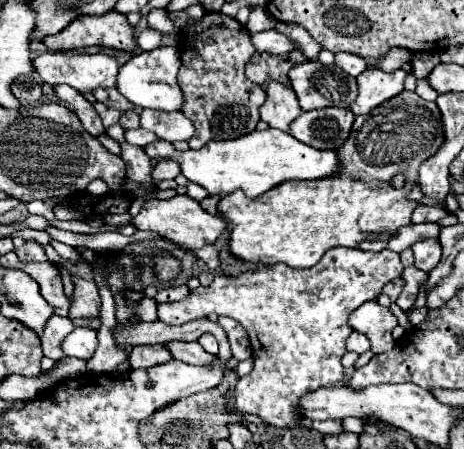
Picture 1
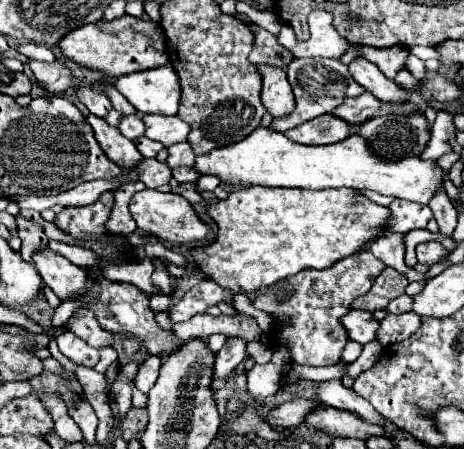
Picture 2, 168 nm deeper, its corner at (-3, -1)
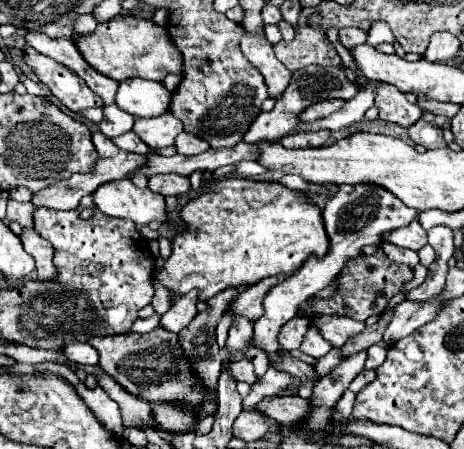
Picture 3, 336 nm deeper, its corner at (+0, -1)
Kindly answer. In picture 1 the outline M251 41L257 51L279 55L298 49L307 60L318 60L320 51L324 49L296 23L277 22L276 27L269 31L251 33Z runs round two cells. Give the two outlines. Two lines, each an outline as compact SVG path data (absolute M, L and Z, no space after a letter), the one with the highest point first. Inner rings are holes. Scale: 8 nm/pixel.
M277 22L275 29L293 38L298 44L298 50L306 56L307 60L318 60L320 51L324 47L318 41L314 40L304 27L300 27L296 23Z
M276 30L251 33L251 41L257 51L279 55L298 49L298 44L288 35Z

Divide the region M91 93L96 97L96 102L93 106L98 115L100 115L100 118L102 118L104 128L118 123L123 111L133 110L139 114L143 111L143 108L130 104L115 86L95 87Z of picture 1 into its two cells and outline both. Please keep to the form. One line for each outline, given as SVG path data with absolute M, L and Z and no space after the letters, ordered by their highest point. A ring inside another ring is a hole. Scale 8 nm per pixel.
M115 86L95 87L92 89L91 93L96 97L96 101L112 106L112 108L119 109L121 112L133 110L136 111L136 113L141 114L143 111L143 108L138 108L133 104L130 104L129 101L119 93Z
M96 101L93 106L98 115L100 115L100 118L102 118L104 128L110 127L110 125L114 125L119 122L121 117L121 111L119 111L119 109L100 103L100 101Z

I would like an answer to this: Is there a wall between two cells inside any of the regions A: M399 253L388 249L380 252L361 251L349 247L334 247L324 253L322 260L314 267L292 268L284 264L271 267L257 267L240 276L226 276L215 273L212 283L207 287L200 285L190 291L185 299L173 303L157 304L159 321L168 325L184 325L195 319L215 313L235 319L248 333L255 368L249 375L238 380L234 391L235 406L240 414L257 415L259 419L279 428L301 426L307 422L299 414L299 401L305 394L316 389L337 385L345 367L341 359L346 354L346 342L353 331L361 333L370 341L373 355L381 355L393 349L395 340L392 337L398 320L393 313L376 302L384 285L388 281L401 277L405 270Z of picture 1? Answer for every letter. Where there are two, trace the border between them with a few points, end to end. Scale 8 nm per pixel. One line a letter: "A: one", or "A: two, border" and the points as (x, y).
A: two, border (375, 300), (366, 300), (349, 316), (347, 324), (353, 330)

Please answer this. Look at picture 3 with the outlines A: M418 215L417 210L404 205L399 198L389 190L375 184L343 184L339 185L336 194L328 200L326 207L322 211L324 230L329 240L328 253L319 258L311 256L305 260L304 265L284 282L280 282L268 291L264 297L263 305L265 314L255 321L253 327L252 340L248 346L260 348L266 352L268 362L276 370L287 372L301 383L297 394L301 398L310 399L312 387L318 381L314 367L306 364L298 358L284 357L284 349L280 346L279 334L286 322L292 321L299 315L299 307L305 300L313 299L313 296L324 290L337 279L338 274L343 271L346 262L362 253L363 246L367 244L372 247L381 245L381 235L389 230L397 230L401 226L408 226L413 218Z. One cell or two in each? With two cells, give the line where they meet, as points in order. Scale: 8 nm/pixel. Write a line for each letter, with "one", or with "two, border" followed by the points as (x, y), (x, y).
A: one

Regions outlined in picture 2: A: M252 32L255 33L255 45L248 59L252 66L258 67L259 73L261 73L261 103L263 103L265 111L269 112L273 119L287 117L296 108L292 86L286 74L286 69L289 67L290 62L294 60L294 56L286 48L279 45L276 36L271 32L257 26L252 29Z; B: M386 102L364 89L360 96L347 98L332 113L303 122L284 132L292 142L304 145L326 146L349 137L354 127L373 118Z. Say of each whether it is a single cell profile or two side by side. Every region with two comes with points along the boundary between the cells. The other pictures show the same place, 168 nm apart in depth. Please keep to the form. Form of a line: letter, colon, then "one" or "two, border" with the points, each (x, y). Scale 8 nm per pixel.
A: two, border (258, 67), (261, 64), (268, 64), (285, 69)
B: two, border (332, 114), (346, 120), (353, 127)

